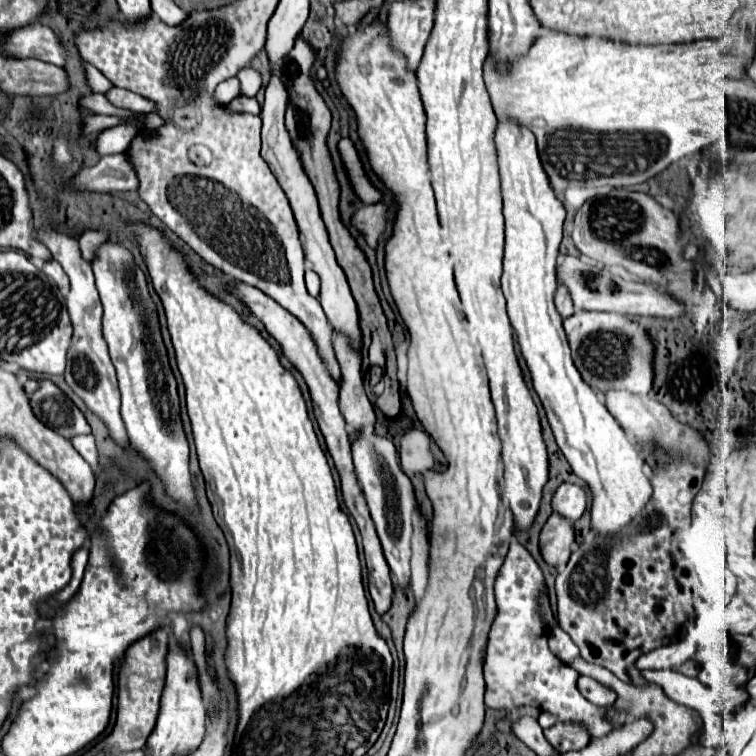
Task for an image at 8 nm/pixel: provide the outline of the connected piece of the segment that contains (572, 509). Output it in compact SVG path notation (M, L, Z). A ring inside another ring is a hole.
M561 484L551 500L553 512L563 516L569 522L575 522L583 516L587 506L587 492L575 484Z

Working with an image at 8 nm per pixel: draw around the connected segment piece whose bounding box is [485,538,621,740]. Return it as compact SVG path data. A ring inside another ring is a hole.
M515 538L511 540L511 548L507 558L499 570L495 580L495 598L497 598L497 616L491 626L489 646L485 656L485 706L489 708L505 708L511 710L515 706L535 706L539 710L551 712L559 722L573 722L583 726L591 740L607 736L611 730L621 724L607 722L605 710L587 702L577 686L575 678L579 674L563 664L547 646L547 630L539 612L537 596L545 592L545 578L529 554L525 546L521 546Z

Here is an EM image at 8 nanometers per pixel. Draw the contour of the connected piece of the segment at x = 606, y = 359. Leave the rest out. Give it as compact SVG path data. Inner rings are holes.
M575 312L571 318L563 320L563 328L571 346L575 368L595 392L601 394L605 394L607 390L627 390L633 394L651 392L655 378L655 370L653 370L655 346L641 324L621 314ZM605 332L607 336L601 336Z

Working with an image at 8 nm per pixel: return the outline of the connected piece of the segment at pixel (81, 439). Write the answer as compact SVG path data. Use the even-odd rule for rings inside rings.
M91 434L87 436L75 436L71 440L73 448L91 464L91 468L97 468L97 448L95 448L95 440Z

